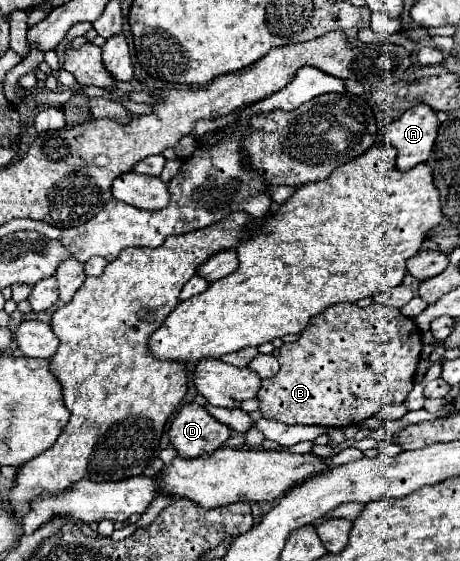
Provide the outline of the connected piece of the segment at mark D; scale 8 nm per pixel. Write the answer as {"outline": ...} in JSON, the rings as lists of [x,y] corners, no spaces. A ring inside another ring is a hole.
{"outline":[[[190,402],[182,406],[172,420],[168,436],[178,456],[200,458],[222,448],[222,444],[230,438],[230,428],[206,414],[198,402]]]}

